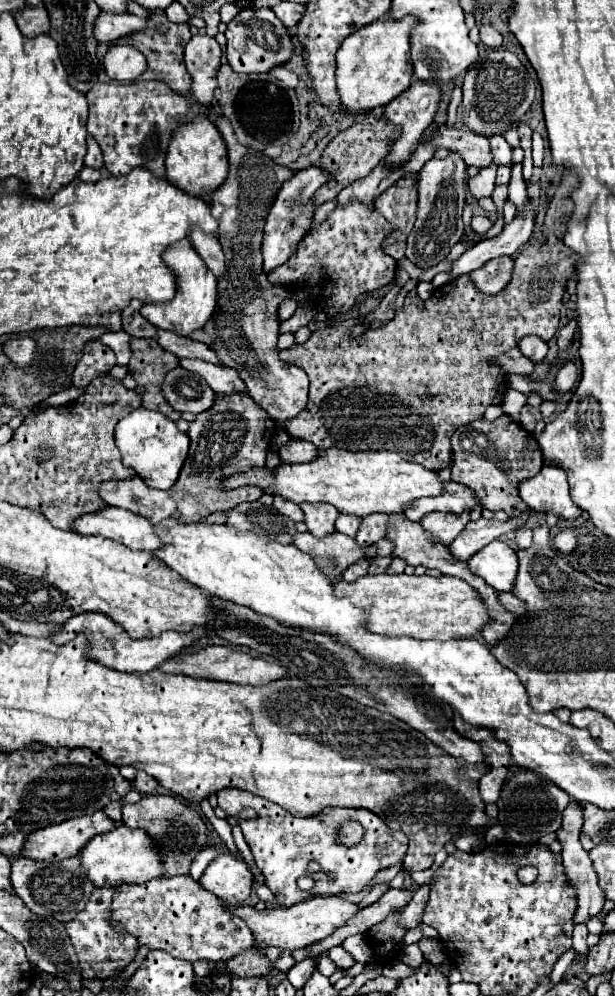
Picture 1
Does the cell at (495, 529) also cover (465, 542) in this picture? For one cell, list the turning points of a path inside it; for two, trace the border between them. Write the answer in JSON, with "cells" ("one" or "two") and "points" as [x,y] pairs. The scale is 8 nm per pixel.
{"cells":"one","points":[[480,534]]}

